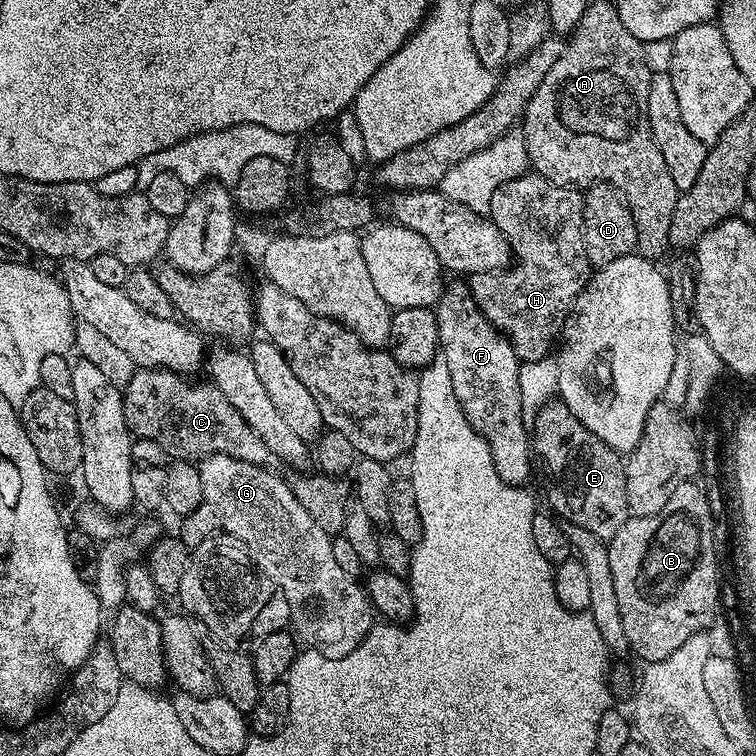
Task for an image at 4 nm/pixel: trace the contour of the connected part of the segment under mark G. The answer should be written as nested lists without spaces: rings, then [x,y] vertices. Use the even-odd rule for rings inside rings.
[[[221,452],[203,457],[198,464],[202,474],[202,490],[204,499],[220,515],[220,527],[227,535],[238,538],[248,549],[257,572],[270,582],[274,582],[286,594],[288,615],[295,635],[305,640],[307,647],[313,652],[321,652],[323,656],[345,656],[350,654],[364,641],[366,634],[374,627],[374,609],[361,581],[348,576],[337,565],[331,550],[333,537],[325,532],[302,506],[292,493],[289,481],[279,480],[267,467],[242,462],[233,456]]]

